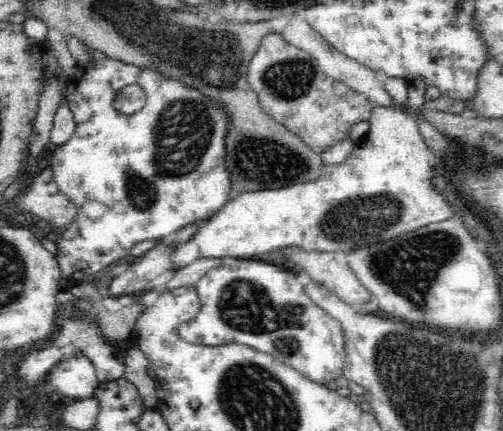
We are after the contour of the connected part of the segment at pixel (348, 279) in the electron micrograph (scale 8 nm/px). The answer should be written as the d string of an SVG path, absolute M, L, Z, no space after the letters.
M291 246L283 251L283 257L293 267L301 267L301 271L308 273L313 282L350 306L374 298L373 294L359 282L345 255L339 252L309 252Z

